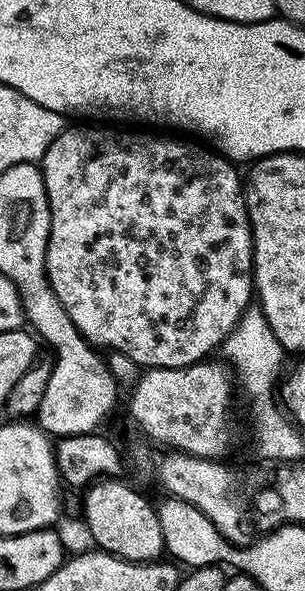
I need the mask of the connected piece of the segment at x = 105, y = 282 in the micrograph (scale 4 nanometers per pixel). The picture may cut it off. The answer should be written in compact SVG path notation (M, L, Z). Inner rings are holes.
M69 127L58 138L54 138L54 142L50 146L50 150L46 150L42 161L42 171L44 174L44 185L46 186L46 194L48 195L48 208L52 212L52 221L50 222L50 234L48 235L48 253L44 259L44 267L48 277L49 284L53 286L61 286L60 284L88 284L88 296L79 296L76 292L63 293L62 303L64 309L68 312L68 317L76 324L76 328L80 331L81 336L88 341L89 344L97 349L104 350L104 347L113 348L116 352L121 352L124 356L129 356L136 364L144 364L145 369L150 368L188 368L191 364L199 364L212 351L219 349L224 343L224 339L230 335L240 319L244 316L244 311L253 303L254 300L254 276L252 273L252 226L248 222L248 207L244 201L244 185L242 176L236 173L237 165L233 161L225 158L223 155L217 154L211 147L203 146L199 148L196 144L191 144L191 139L180 138L184 140L171 140L168 136L151 136L151 131L140 130L144 132L123 132L120 128L72 128Z

